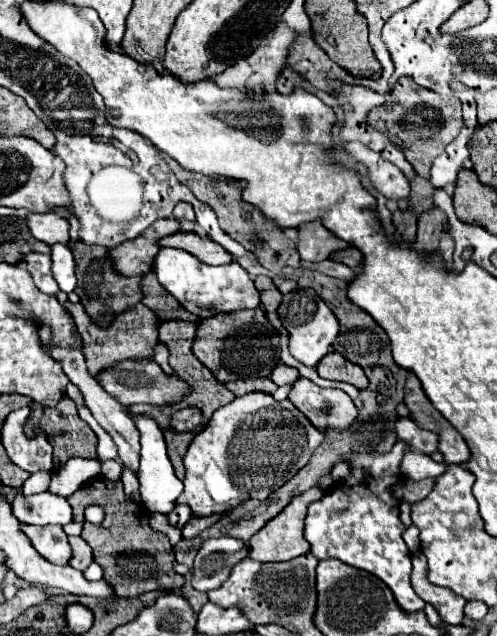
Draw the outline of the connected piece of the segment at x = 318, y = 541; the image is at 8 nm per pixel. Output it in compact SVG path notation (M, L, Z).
M396 441L392 451L388 453L348 453L342 455L350 465L350 477L344 485L336 485L322 499L312 501L308 505L304 537L312 545L312 553L318 559L340 559L356 569L370 571L378 579L382 579L394 593L396 603L406 613L416 613L424 609L424 601L414 593L410 585L410 553L402 539L402 531L406 529L400 521L400 501L394 495L394 487L402 481L400 463L404 453L408 451L406 441Z

